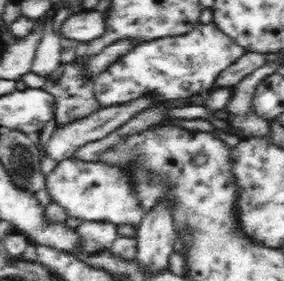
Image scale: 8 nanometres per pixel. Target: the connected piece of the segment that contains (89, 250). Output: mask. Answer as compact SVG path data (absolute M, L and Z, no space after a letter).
M82 221L76 228L79 236L79 250L84 256L97 255L102 249L109 249L118 238L117 226L107 222Z

